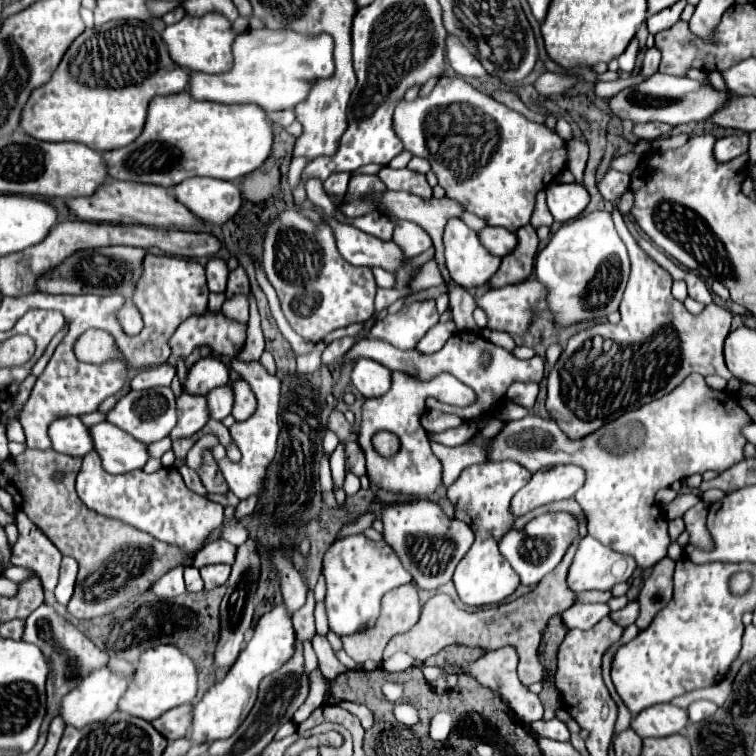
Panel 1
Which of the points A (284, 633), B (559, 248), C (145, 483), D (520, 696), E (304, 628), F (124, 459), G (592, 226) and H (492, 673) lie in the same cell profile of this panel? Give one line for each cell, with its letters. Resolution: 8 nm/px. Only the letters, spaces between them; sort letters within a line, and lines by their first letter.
A
B G
C
D H
E
F

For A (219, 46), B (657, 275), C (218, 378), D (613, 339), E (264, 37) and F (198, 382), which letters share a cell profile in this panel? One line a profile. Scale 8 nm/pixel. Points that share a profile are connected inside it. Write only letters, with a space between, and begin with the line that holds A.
A
B D
C F
E

